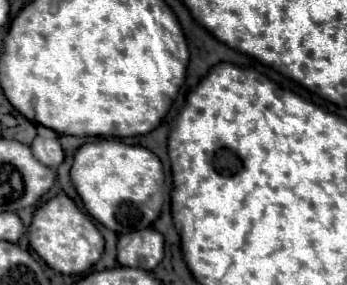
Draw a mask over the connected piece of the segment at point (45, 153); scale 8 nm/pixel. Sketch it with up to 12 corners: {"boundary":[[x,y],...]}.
{"boundary":[[36,137],[30,145],[34,157],[48,167],[64,161],[58,139]]}

